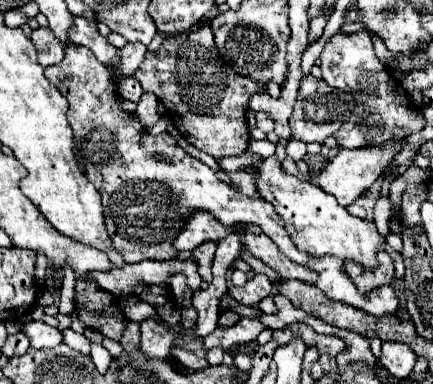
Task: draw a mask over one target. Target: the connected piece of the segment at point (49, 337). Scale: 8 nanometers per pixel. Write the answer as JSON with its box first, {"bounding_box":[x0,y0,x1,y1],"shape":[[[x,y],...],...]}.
{"bounding_box":[25,321,63,349],"shape":[[[31,321],[25,325],[25,335],[31,341],[31,347],[35,349],[47,349],[47,347],[55,347],[63,341],[63,335],[55,329],[45,325],[43,321]]]}

